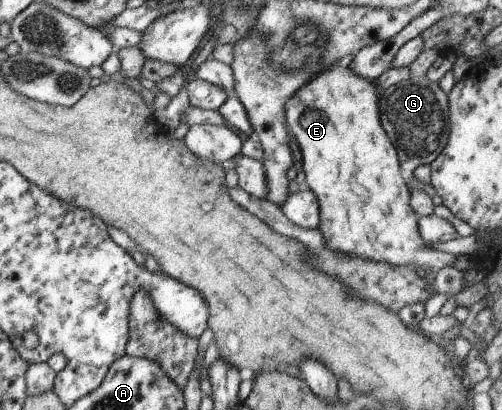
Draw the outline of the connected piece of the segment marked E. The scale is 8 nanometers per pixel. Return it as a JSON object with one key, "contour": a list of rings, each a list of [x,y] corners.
{"contour":[[[347,62],[335,63],[301,85],[285,101],[283,109],[288,132],[299,147],[305,183],[319,203],[318,228],[324,247],[335,253],[387,263],[389,267],[433,270],[445,265],[453,267],[455,255],[427,247],[419,235],[418,218],[409,205],[410,190],[406,185],[406,177],[400,170],[397,152],[379,121],[378,88],[373,80],[355,75]]]}

